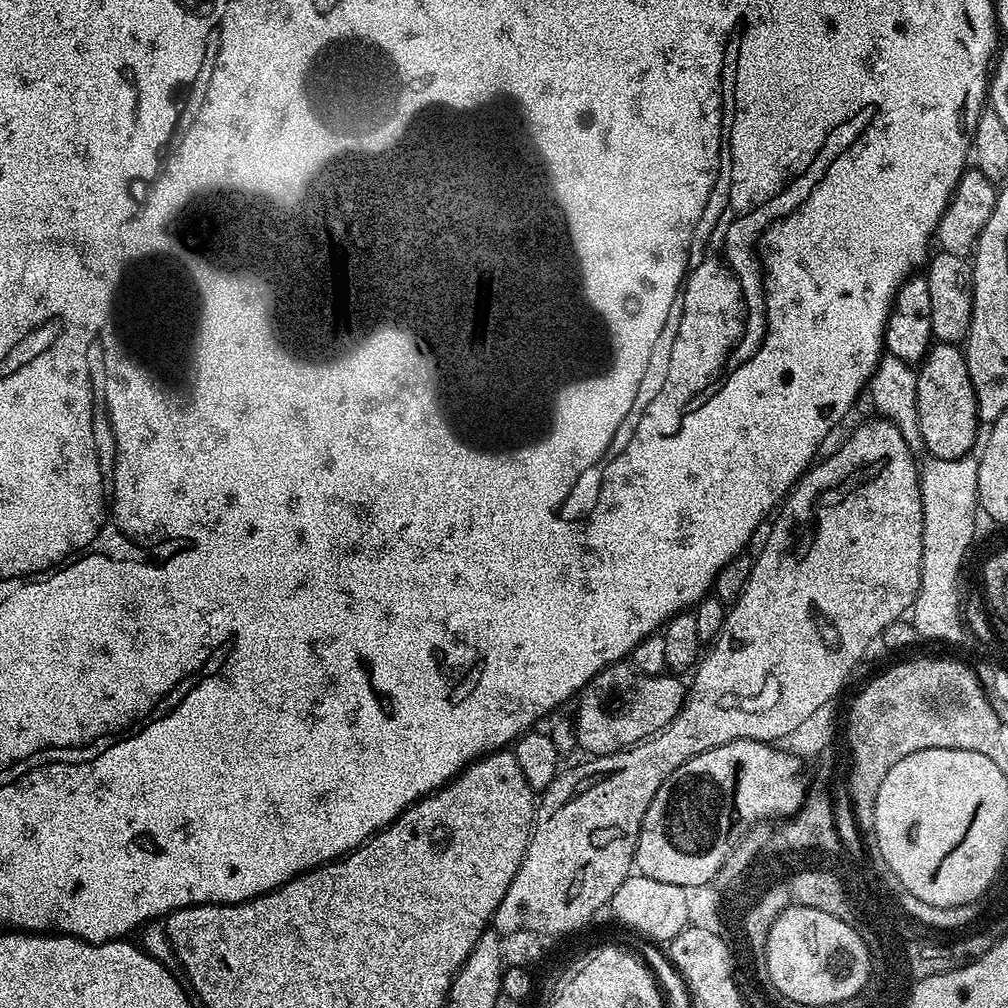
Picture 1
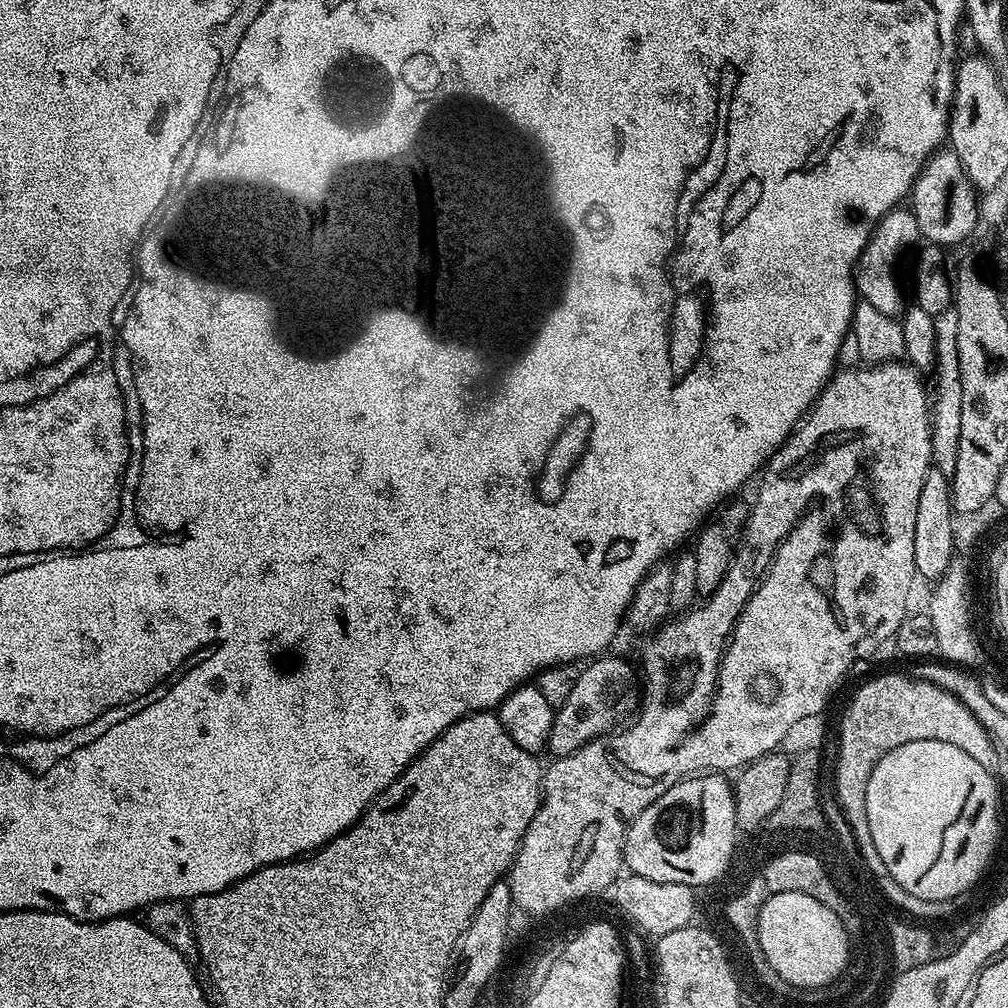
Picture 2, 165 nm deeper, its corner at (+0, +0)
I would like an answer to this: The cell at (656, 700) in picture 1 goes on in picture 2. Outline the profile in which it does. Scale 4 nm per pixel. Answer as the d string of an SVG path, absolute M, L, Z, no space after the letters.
M601 655L580 668L580 677L574 683L571 693L567 695L566 702L555 709L547 747L549 753L553 752L553 757L569 756L584 744L600 736L609 735L617 727L616 720L622 719L623 716L631 717L637 711L637 669L632 669L620 656L608 655Z

